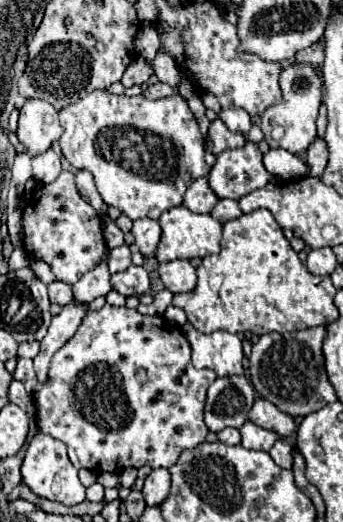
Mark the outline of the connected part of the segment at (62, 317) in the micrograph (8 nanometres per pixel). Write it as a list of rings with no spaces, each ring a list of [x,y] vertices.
[[[70,303],[62,307],[62,313],[52,319],[52,325],[48,327],[46,337],[40,341],[40,353],[34,357],[34,369],[36,369],[36,377],[40,383],[48,381],[52,355],[76,333],[86,311],[88,311],[86,305]]]

